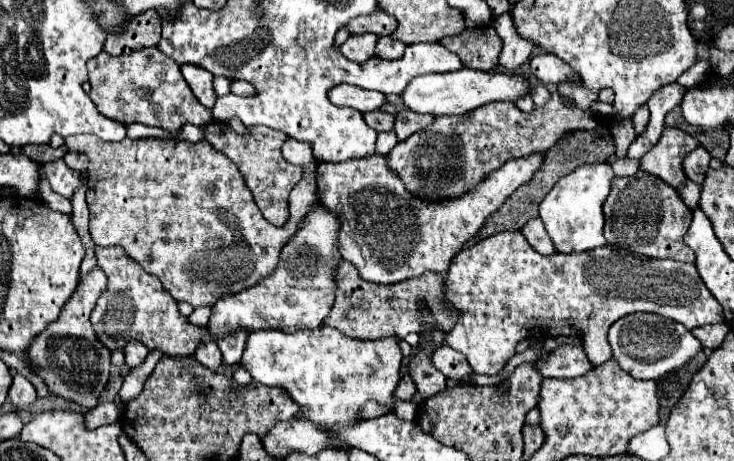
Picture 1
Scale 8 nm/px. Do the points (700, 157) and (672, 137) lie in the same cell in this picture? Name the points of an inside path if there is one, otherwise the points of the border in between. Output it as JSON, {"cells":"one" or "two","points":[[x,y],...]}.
{"cells":"two","points":[[700,145],[695,150],[691,150],[683,158],[682,163],[685,176],[690,181],[700,185]]}

